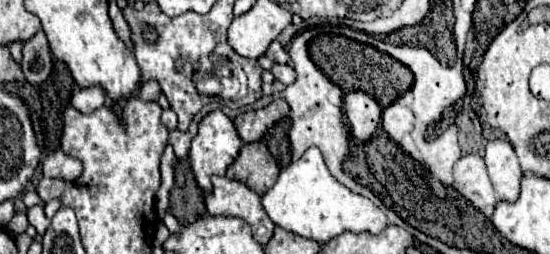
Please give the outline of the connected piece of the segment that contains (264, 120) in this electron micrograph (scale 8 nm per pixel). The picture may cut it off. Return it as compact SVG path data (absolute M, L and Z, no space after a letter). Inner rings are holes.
M276 99L268 107L262 107L258 111L250 111L250 113L244 113L244 115L238 115L234 119L234 125L236 125L236 131L238 131L242 141L254 143L254 141L262 139L264 133L274 123L284 119L288 115L288 111L290 111L288 103L282 101L282 99Z

